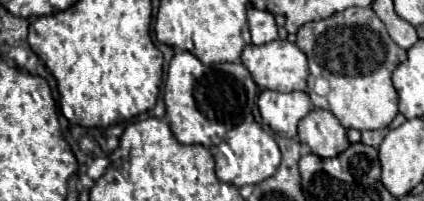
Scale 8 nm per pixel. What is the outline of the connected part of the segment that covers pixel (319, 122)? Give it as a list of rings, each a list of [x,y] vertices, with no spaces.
[[[311,110],[309,116],[301,120],[299,140],[321,158],[333,158],[349,146],[345,128],[327,110]]]

